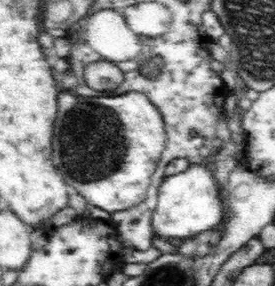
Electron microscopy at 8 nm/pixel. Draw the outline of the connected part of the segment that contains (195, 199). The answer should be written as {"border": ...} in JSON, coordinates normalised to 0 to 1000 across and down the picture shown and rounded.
{"border":[[[691,566],[665,601],[647,601],[622,615],[596,619],[589,640],[575,650],[567,682],[575,692],[567,731],[553,755],[553,808],[593,832],[687,832],[724,811],[771,804],[804,794],[822,748],[822,717],[811,699],[811,678],[793,633],[775,619],[778,598],[731,566]]]}

